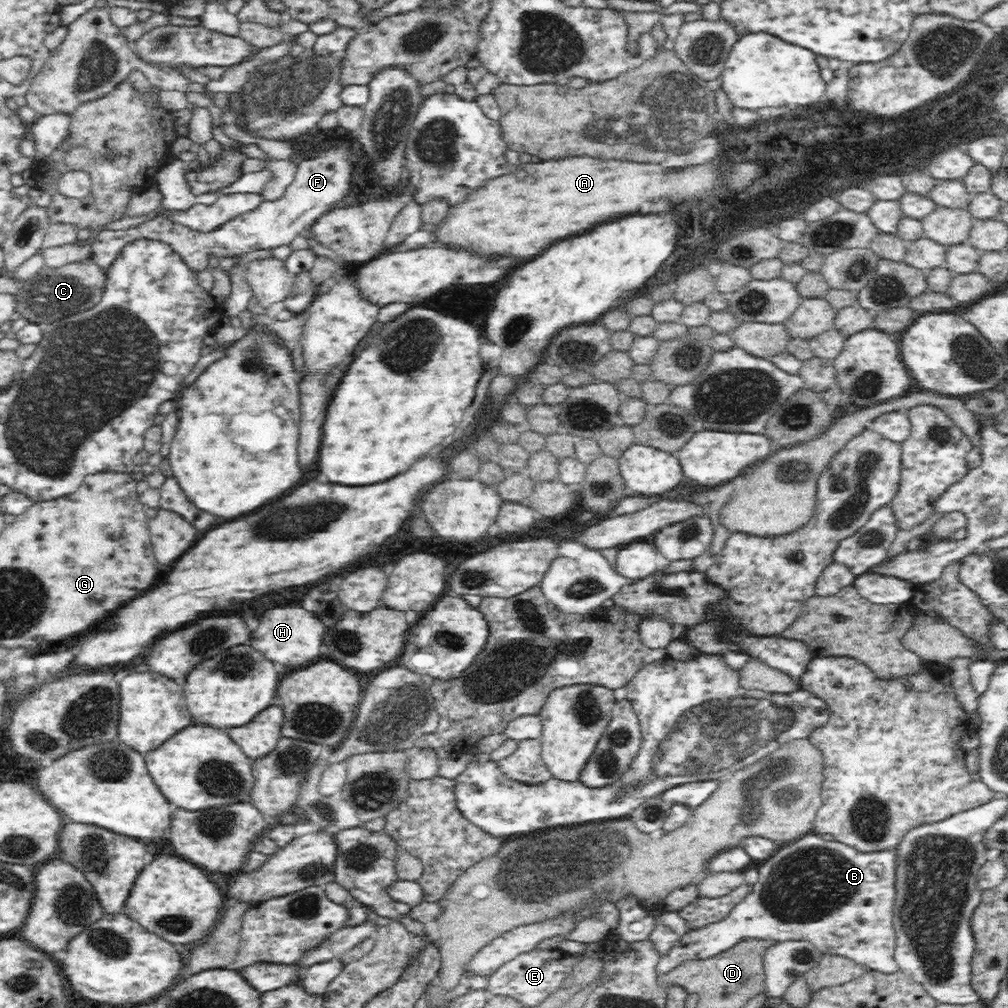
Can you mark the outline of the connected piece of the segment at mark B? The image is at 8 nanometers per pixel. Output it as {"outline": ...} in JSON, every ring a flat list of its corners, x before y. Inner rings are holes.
{"outline":[[806,833,804,838,788,844,786,848,782,850,776,850,776,852,761,863,755,865,759,877,753,884,752,892,740,904,737,904,730,912,729,915,718,922,718,924,712,924,704,929,698,929,698,932,687,932,681,936,680,940,676,942,676,945,666,954,662,955,656,966,656,974,658,977,666,975,668,972,678,968,680,964,690,962,690,960,709,960,710,958,722,954,722,952,730,951,730,948,744,942,744,940,766,940,767,942,808,942,812,944,823,955,832,955,848,960,852,960,854,963,864,966,868,971,880,972,883,975,894,974,899,971,897,962,893,958,895,955,895,948,897,941,895,938,895,930,893,929,893,912,896,898,896,867,897,867,896,849,885,850,880,852,858,852,856,849,842,844,836,840,824,840,820,836,816,836,816,833]]}

